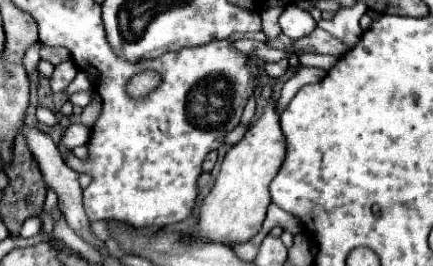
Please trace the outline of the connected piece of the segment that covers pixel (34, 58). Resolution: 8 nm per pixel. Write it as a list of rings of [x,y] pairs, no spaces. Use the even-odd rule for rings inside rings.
[[[34,42],[28,50],[26,50],[26,56],[24,56],[24,68],[28,74],[34,74],[36,72],[36,66],[40,62],[40,48],[42,48],[42,42]]]

